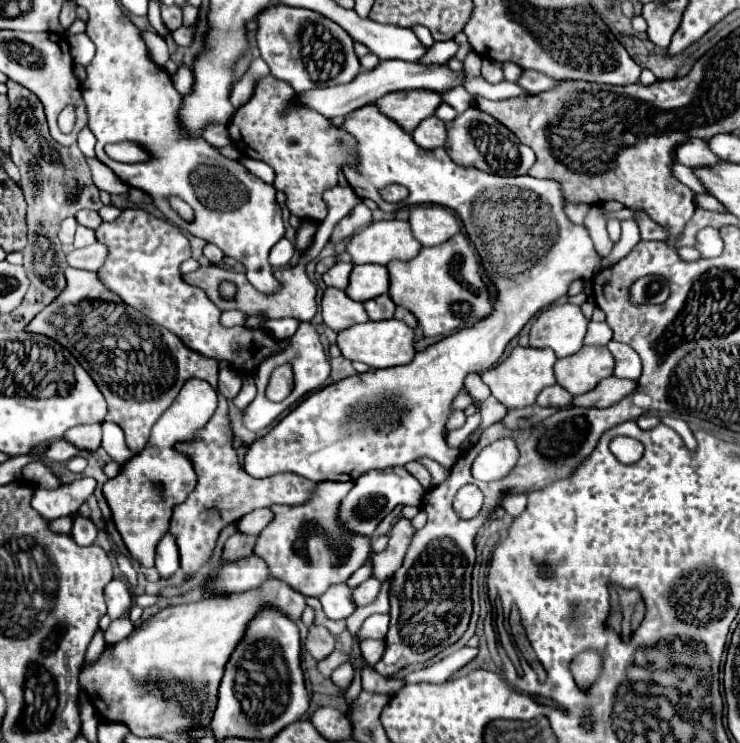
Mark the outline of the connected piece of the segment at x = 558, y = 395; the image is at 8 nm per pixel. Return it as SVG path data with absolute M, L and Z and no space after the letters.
M554 384L554 386L550 386L550 388L544 388L542 392L540 392L540 396L538 396L538 404L540 406L552 406L552 408L564 408L564 406L570 406L572 404L572 394L566 390L566 388L562 388L560 384Z

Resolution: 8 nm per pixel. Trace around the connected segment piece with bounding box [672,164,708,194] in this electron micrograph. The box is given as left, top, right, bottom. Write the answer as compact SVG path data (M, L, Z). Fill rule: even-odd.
M674 164L672 166L672 172L674 172L674 176L682 182L682 184L686 184L688 188L692 188L696 194L706 194L708 190L704 190L704 186L700 184L700 180L696 178L696 174L690 170L690 168L684 168L684 166L680 166L680 164Z

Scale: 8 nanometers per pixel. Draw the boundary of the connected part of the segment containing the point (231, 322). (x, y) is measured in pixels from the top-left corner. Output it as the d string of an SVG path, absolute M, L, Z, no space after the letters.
M226 310L226 312L222 312L222 318L220 318L220 322L222 322L222 326L240 326L240 324L244 324L246 322L246 312L240 312L240 310Z

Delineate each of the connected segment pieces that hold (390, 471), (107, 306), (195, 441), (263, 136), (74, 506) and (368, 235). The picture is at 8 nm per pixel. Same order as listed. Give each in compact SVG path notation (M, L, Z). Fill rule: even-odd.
M386 468L386 470L372 470L360 476L354 482L354 488L348 492L348 496L340 502L340 512L336 514L336 520L344 524L346 532L354 532L360 536L372 538L376 526L380 520L390 514L398 504L408 504L408 506L420 506L426 490L420 486L416 478L412 478L404 468Z
M68 268L66 280L68 280L66 290L28 324L28 332L44 334L48 338L58 340L78 358L78 362L88 370L88 374L92 376L92 380L96 382L96 386L100 388L100 392L108 402L106 420L116 422L124 430L126 446L134 454L138 454L148 442L150 428L164 414L170 402L174 402L186 380L200 378L210 382L210 386L218 386L218 364L206 356L188 352L188 348L180 342L180 338L176 338L166 328L160 328L160 324L156 324L154 320L148 320L148 316L136 312L136 308L124 304L120 296L104 288L102 280L98 278L98 272Z
M218 396L218 408L214 416L208 420L208 424L202 430L198 430L189 442L178 442L174 448L176 452L182 452L188 458L200 458L194 460L198 484L188 494L186 502L178 504L170 522L170 532L180 550L180 564L186 578L192 578L212 556L216 540L224 526L238 522L242 516L256 508L270 508L274 504L284 506L306 504L318 486L316 482L302 478L298 474L276 474L266 480L256 480L248 476L238 464L236 450L232 446L228 400L224 396Z
M274 76L258 80L252 90L250 106L236 110L232 122L228 124L228 132L240 154L262 160L274 168L276 178L272 186L286 194L286 206L292 214L322 222L328 214L322 192L338 184L338 170L342 170L342 166L356 167L357 151L344 150L346 146L356 148L356 139L342 128L334 128L328 118L308 108L292 108L292 112L284 116L284 108L288 108L296 96L298 94L284 80Z
M82 478L74 480L72 484L64 484L58 490L34 490L32 494L32 508L42 514L48 522L72 514L72 510L78 510L80 504L94 492L96 480L94 478Z
M406 220L370 222L354 234L346 246L354 264L382 264L390 260L412 260L422 244L414 238Z

